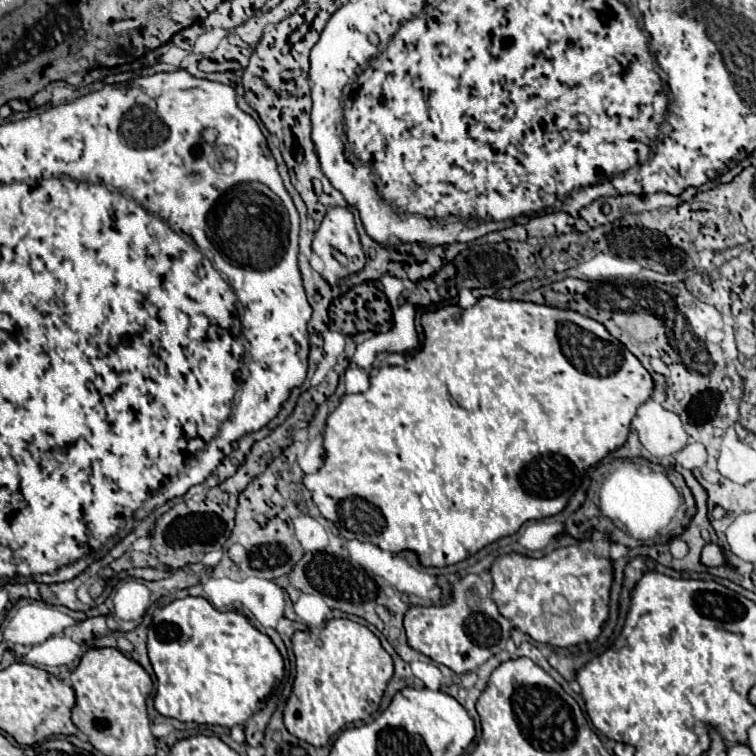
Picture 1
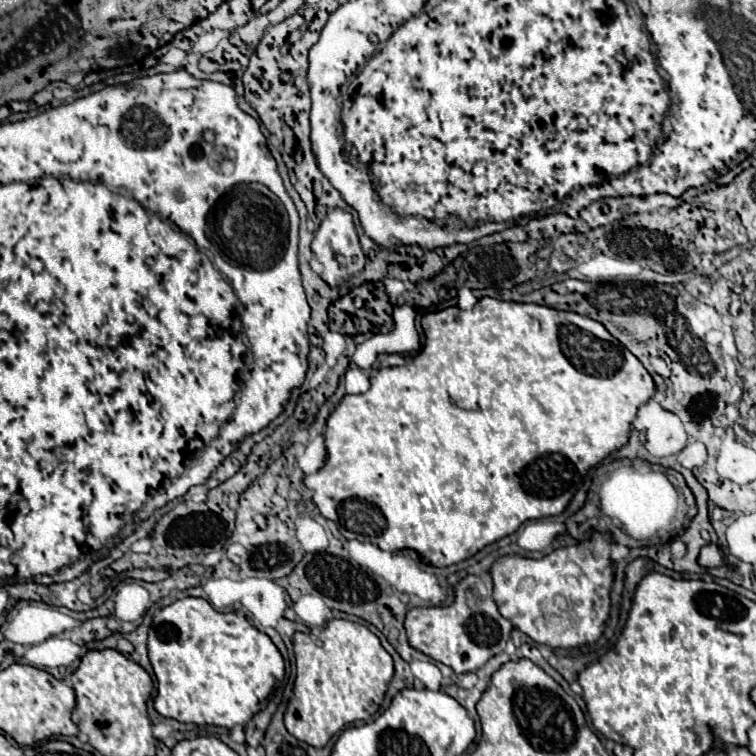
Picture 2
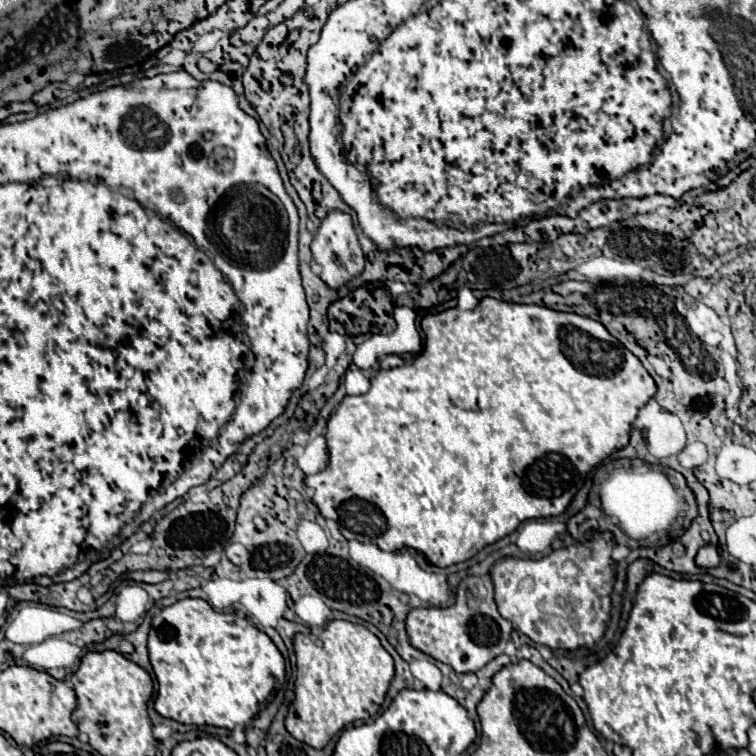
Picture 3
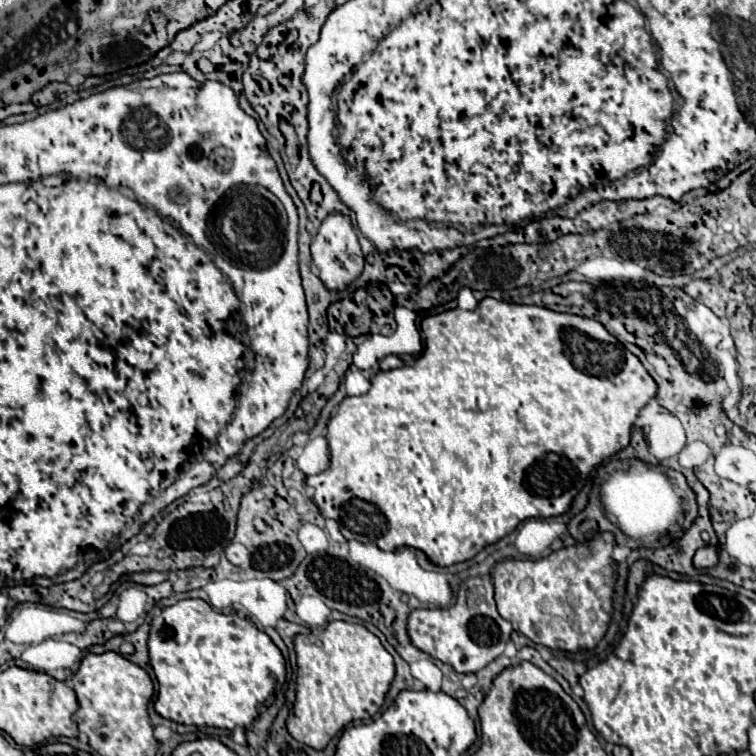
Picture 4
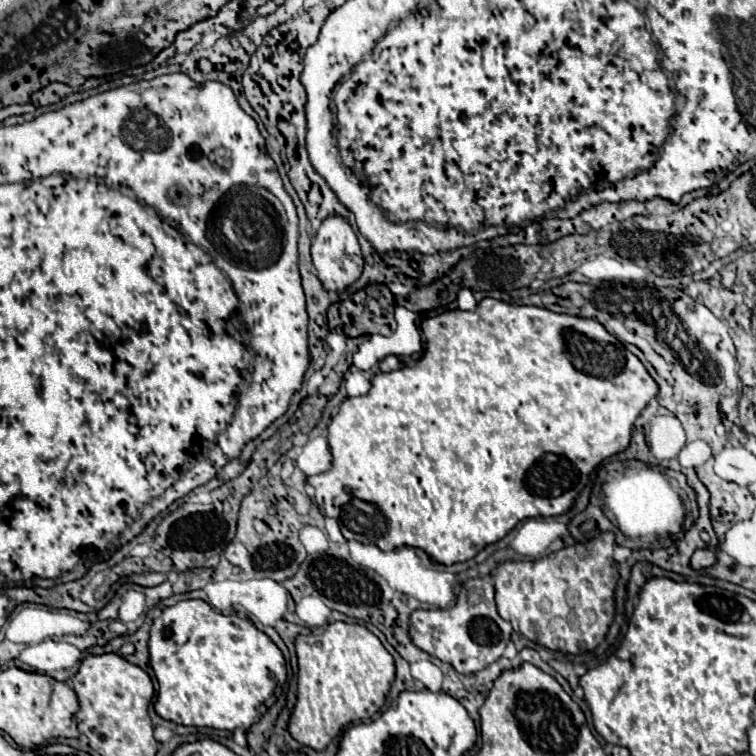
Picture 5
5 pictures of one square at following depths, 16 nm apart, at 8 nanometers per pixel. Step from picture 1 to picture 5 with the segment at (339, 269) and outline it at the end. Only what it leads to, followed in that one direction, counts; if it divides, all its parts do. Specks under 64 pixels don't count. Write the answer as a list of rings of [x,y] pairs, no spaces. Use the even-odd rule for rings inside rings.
[[[332,214],[320,224],[320,228],[312,240],[312,262],[318,268],[318,278],[328,292],[342,292],[362,274],[364,258],[362,258],[358,238],[356,238],[348,218]]]

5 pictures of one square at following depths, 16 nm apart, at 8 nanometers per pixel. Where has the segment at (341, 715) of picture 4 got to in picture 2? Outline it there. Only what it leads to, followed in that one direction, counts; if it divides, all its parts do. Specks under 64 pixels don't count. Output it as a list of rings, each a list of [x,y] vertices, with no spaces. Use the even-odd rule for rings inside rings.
[[[330,620],[318,636],[296,632],[292,644],[296,654],[296,680],[284,714],[286,730],[292,736],[322,748],[346,724],[370,718],[380,708],[394,674],[394,664],[378,636],[366,626],[350,620]]]

